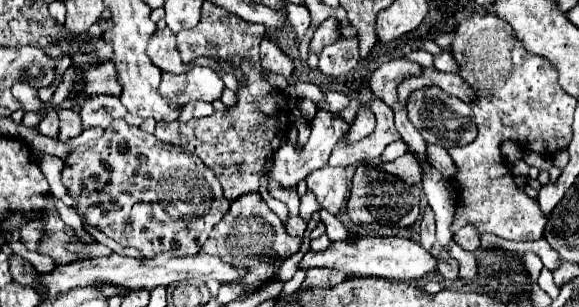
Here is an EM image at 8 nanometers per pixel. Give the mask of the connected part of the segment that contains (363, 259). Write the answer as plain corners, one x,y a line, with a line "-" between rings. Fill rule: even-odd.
384,235
384,237
360,237
358,241
336,241
330,249
322,253
308,251
300,263
300,267
334,267
354,277
384,277
384,279
418,279
438,267
438,257
422,247
420,241
400,235

